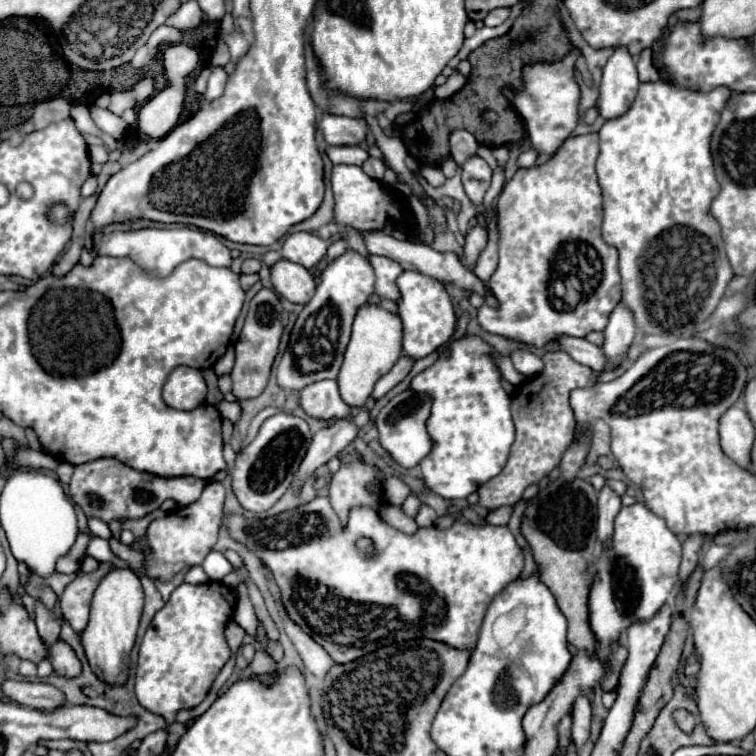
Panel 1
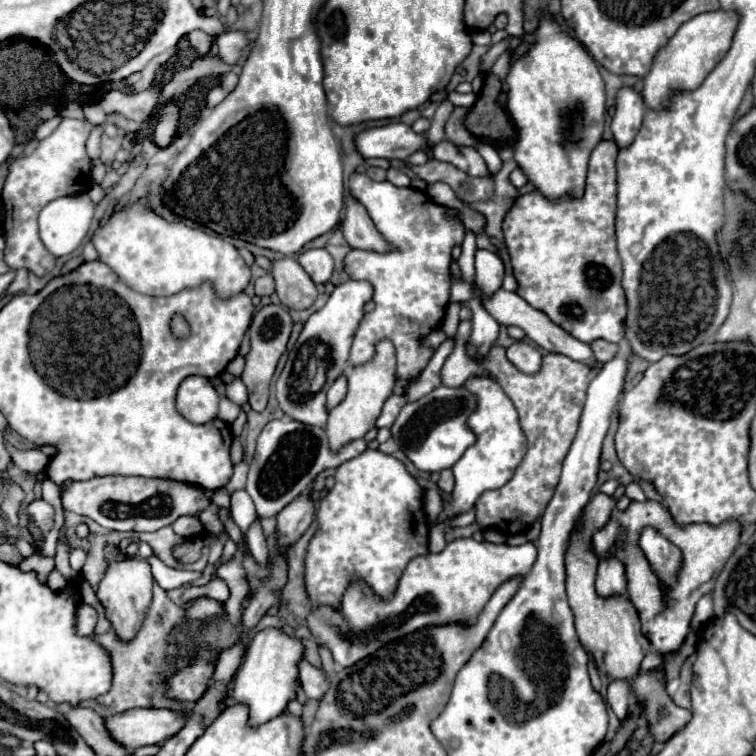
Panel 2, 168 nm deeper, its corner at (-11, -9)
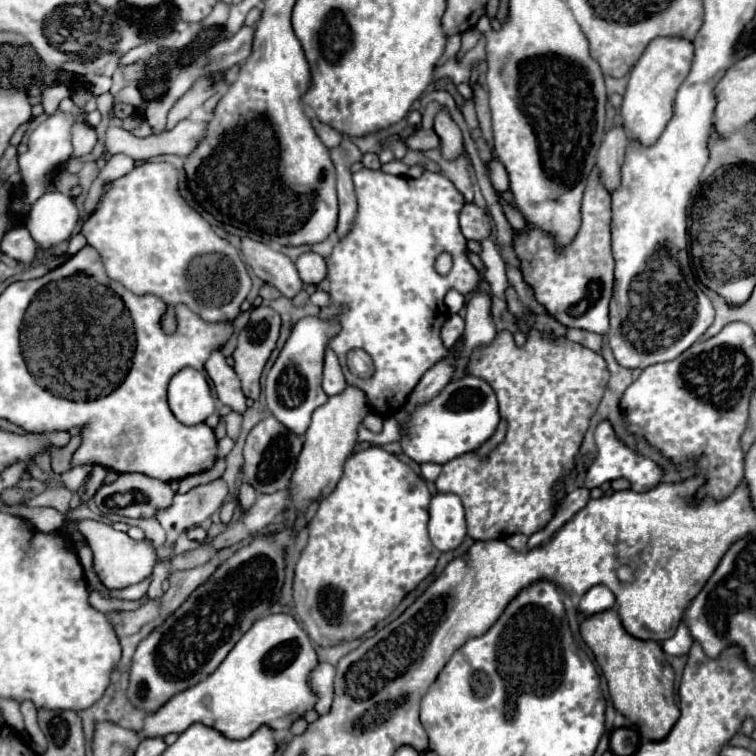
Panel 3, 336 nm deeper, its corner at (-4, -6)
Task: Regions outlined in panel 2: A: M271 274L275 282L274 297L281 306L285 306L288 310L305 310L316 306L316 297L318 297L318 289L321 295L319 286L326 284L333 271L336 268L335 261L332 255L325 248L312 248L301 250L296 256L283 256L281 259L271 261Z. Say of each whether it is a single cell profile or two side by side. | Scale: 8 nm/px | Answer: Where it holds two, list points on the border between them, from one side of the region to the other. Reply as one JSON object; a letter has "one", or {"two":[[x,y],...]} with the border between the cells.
{"A":{"two":[[296,256],[301,268],[319,285]]}}

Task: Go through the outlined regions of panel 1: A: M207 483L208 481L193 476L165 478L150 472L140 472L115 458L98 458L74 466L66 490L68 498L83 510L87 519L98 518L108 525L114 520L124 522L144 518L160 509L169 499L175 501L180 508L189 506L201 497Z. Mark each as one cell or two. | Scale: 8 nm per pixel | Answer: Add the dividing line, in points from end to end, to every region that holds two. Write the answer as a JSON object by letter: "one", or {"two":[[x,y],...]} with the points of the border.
{"A":"one"}

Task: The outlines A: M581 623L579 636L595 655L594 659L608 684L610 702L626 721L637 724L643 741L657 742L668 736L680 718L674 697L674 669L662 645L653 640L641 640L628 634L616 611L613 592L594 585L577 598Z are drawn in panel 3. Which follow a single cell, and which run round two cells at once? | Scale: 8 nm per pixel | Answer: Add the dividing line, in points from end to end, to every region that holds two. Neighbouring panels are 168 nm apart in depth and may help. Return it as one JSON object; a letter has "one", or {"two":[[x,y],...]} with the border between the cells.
{"A":{"two":[[615,609],[605,609],[581,618]]}}

